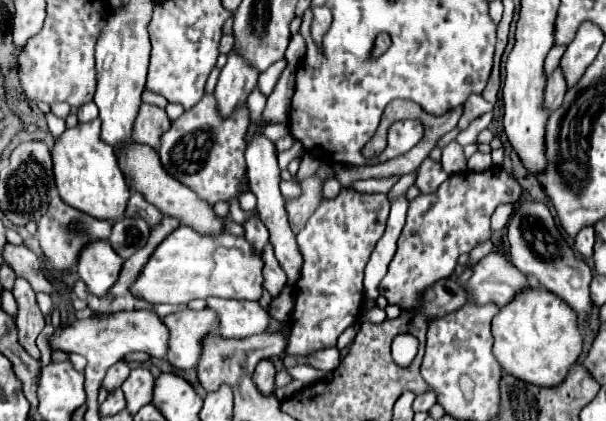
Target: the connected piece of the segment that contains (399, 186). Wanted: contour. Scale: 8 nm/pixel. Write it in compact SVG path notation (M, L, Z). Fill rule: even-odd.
M413 172L413 174L405 174L405 176L401 176L399 182L391 188L391 192L389 192L389 200L393 202L393 198L403 196L403 194L413 186L413 182L415 182L415 172Z

